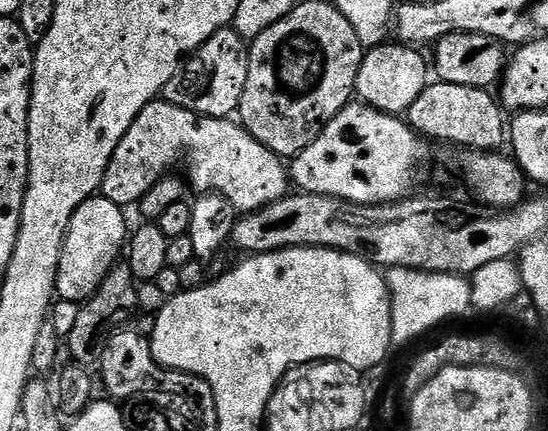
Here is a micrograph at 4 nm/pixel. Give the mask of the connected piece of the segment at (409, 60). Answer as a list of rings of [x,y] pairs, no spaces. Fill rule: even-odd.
[[[386,42],[366,51],[357,75],[356,99],[380,112],[405,114],[431,80],[431,68],[416,47],[400,42]]]

